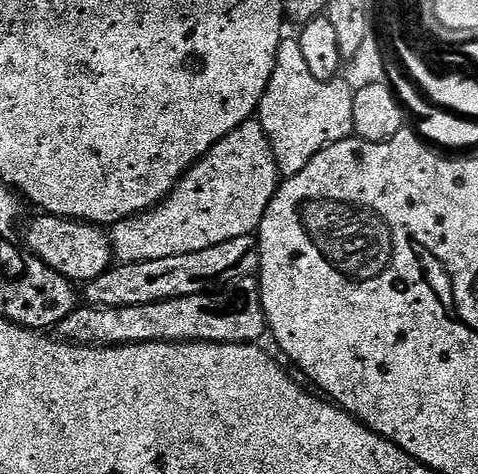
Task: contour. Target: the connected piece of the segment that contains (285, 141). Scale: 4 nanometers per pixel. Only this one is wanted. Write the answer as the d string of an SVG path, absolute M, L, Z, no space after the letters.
M299 38L280 40L270 85L258 108L258 118L276 158L281 176L302 173L322 149L354 135L354 87L337 77L318 81L306 65Z

